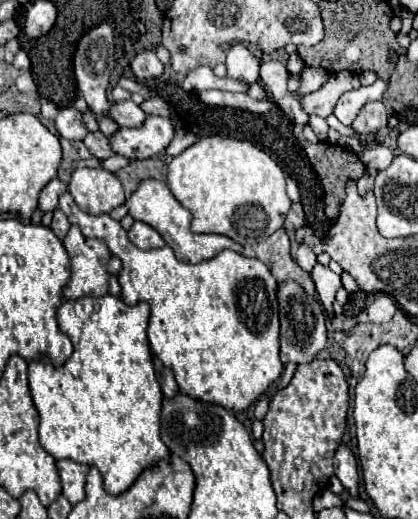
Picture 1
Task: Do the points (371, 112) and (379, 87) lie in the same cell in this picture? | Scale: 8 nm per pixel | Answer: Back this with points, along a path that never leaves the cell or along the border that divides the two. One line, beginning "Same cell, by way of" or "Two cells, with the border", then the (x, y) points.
Two cells, with the border (351, 127), (352, 123), (354, 122), (354, 119), (357, 117), (357, 114), (360, 112), (360, 109), (366, 103), (384, 99)

